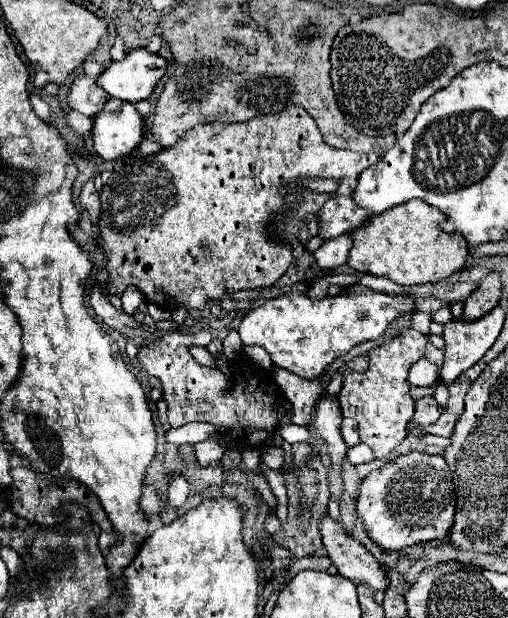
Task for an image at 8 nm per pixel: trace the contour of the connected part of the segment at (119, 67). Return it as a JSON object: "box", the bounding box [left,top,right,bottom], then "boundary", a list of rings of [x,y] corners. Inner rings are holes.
{"box":[96,49,168,103],"boundary":[[[134,49],[130,51],[122,61],[114,61],[96,81],[110,97],[114,99],[122,99],[122,101],[130,101],[130,103],[138,103],[142,99],[148,99],[156,87],[156,83],[164,77],[166,73],[166,65],[168,61],[156,53],[150,53],[146,49]]]}

